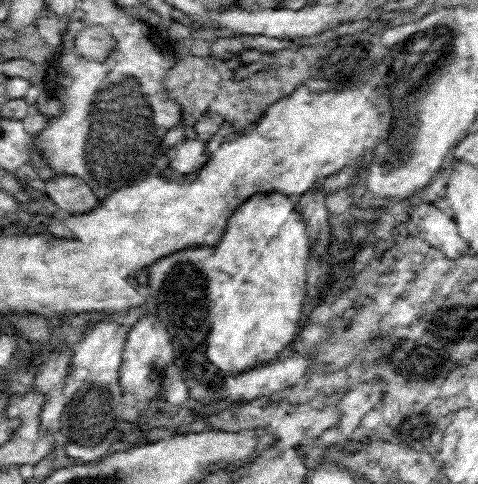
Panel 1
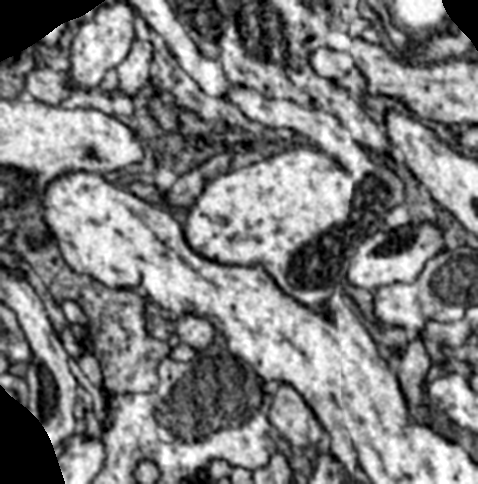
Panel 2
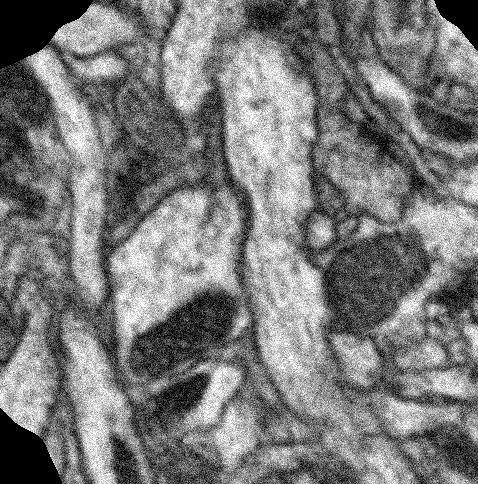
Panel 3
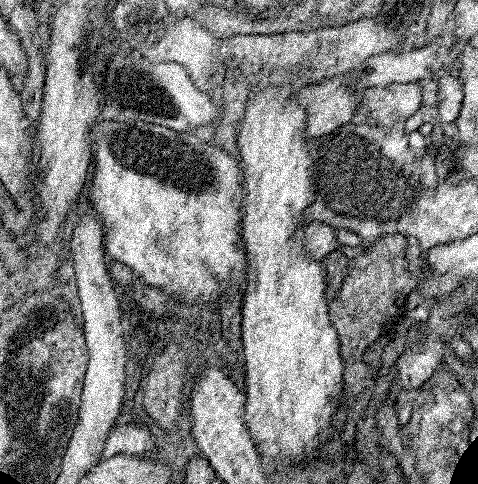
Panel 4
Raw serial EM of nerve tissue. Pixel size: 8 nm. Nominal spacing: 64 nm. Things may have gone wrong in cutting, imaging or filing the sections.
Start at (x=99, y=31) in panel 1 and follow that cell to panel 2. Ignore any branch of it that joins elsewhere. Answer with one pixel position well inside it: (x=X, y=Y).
(x=147, y=473)

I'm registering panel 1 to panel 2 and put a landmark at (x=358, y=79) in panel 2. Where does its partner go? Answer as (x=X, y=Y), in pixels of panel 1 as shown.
(x=296, y=406)

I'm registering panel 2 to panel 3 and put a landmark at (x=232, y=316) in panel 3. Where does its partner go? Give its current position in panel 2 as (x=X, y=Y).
(x=308, y=283)

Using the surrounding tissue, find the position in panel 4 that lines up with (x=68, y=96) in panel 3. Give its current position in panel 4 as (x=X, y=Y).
(x=100, y=417)

